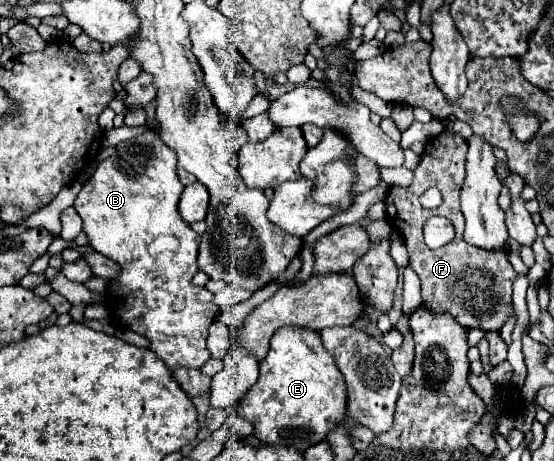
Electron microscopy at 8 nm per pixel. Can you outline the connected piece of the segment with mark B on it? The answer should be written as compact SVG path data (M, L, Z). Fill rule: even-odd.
M146 131L136 139L116 145L116 153L98 165L96 173L84 183L72 205L84 221L82 231L88 237L88 245L120 265L120 273L114 279L114 289L110 289L110 297L114 301L110 307L114 317L134 333L146 337L150 341L150 349L166 363L170 371L178 367L200 369L210 359L206 337L208 327L214 323L218 313L218 307L212 303L214 293L192 285L192 277L198 271L196 257L200 235L192 231L178 213L178 199L182 189L184 185L176 175L176 153L166 147L162 139L158 139L156 131ZM162 237L176 241L164 241L164 245L156 245Z

